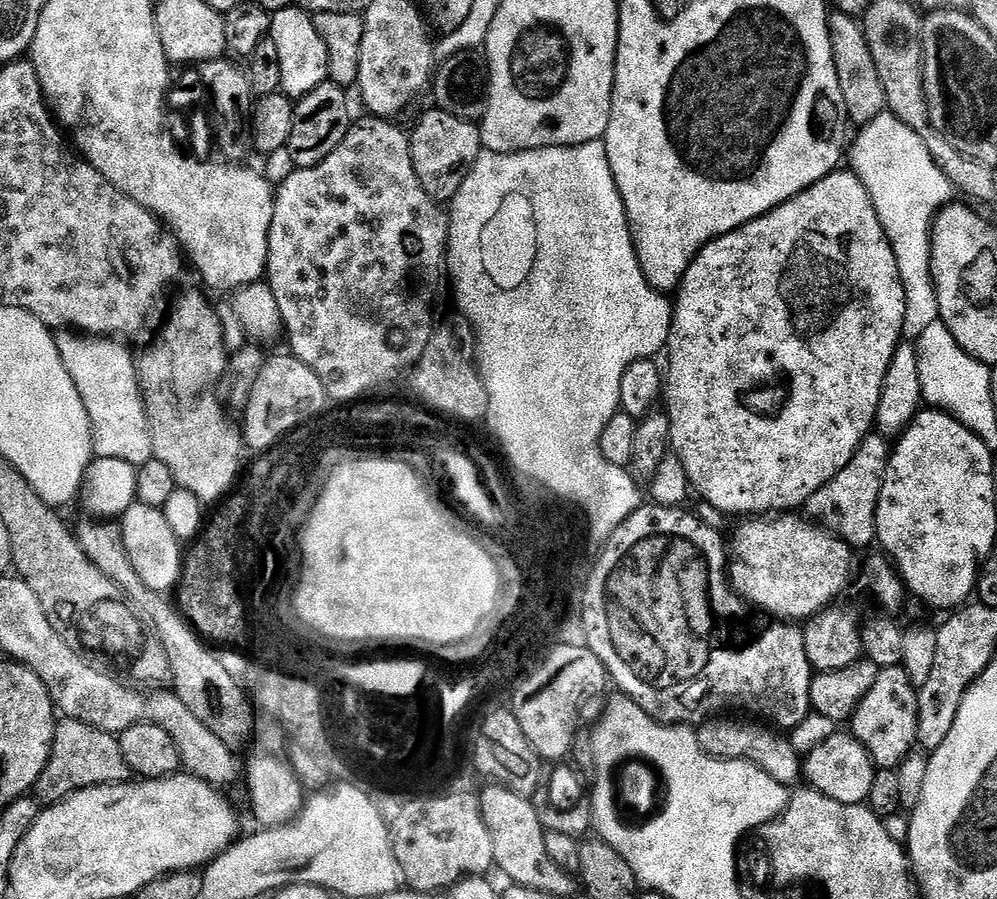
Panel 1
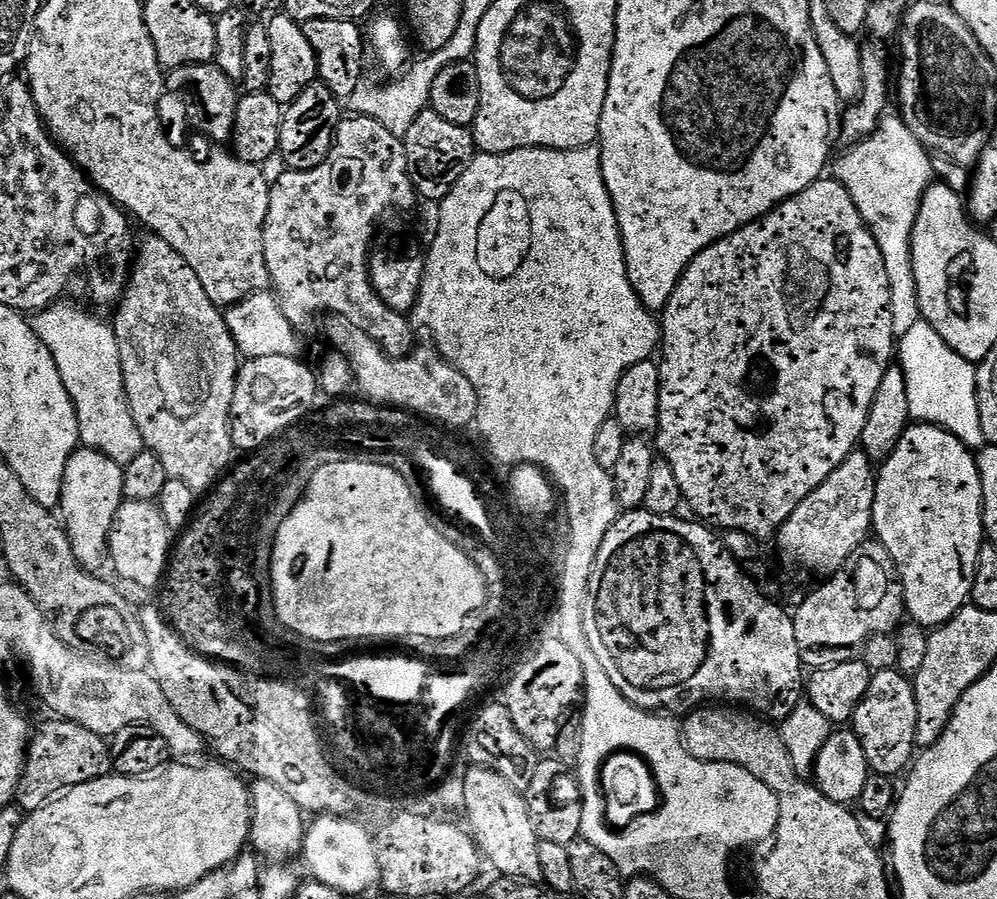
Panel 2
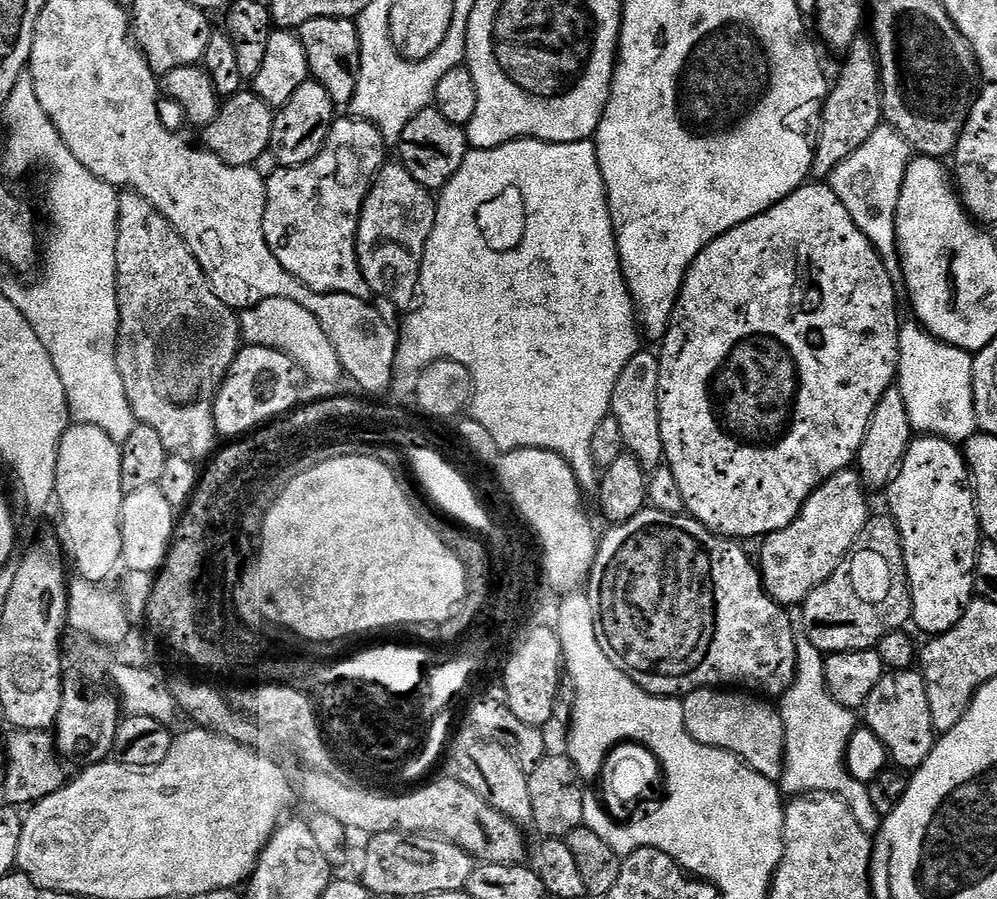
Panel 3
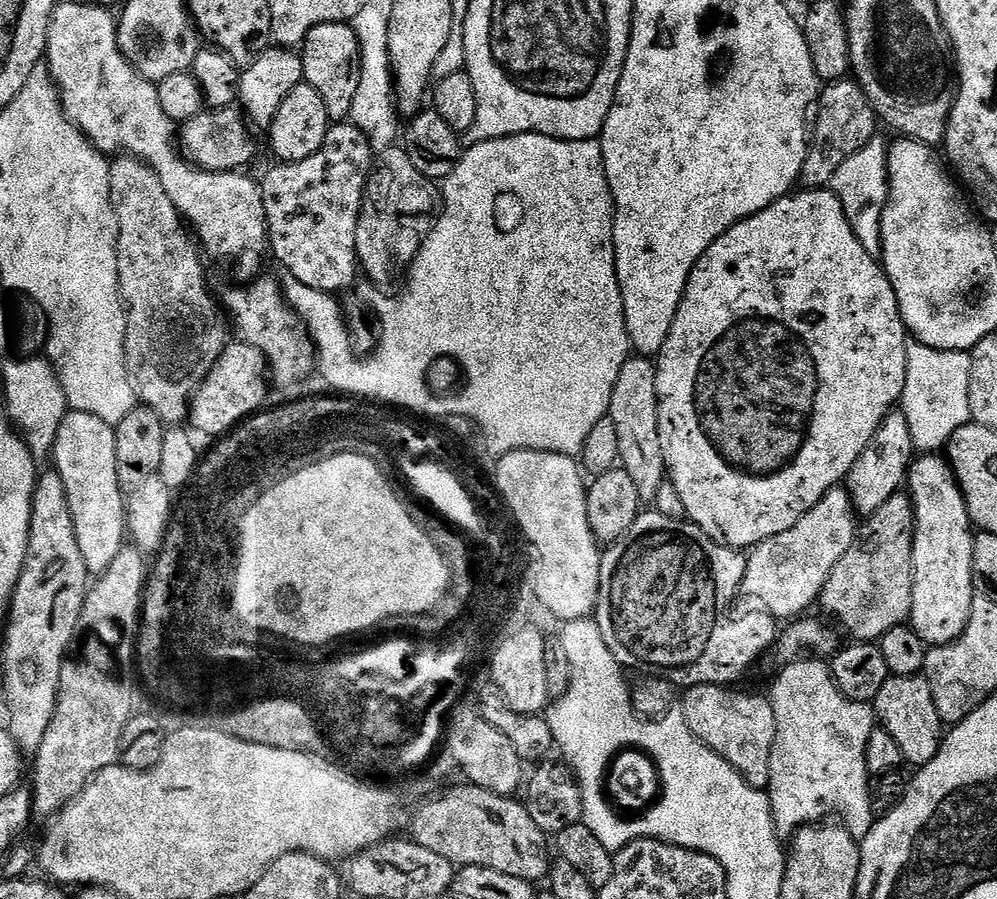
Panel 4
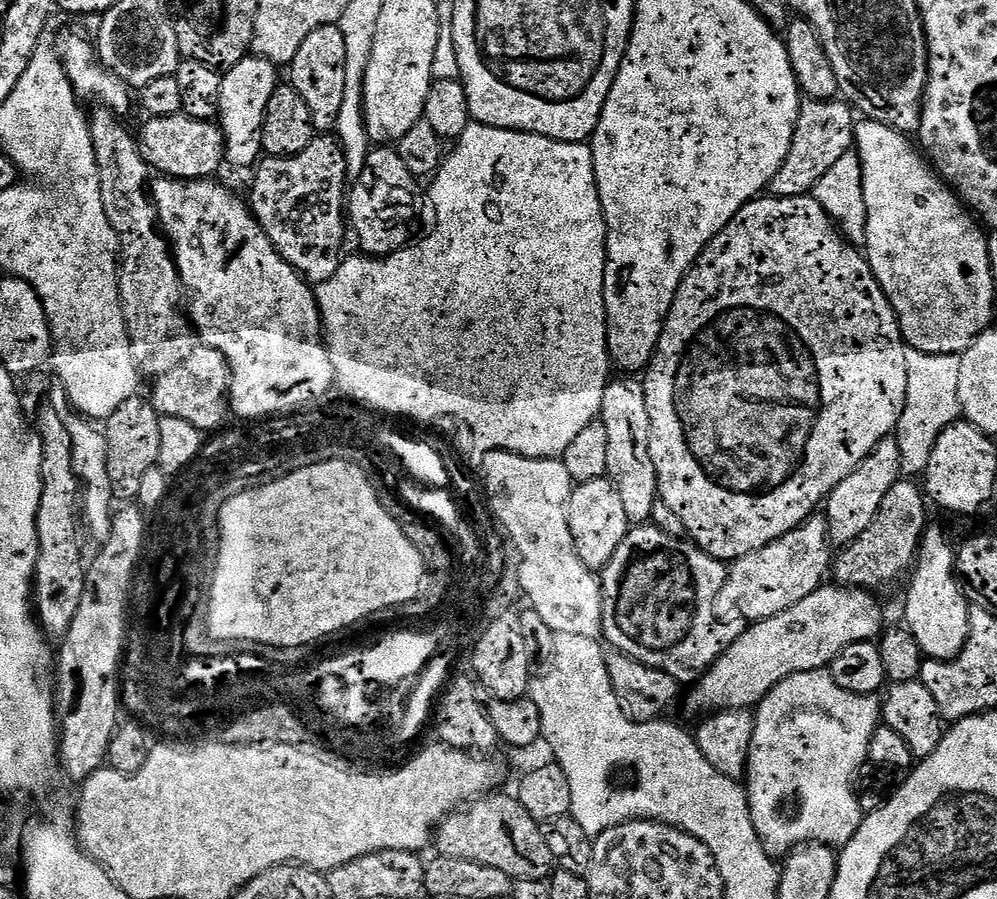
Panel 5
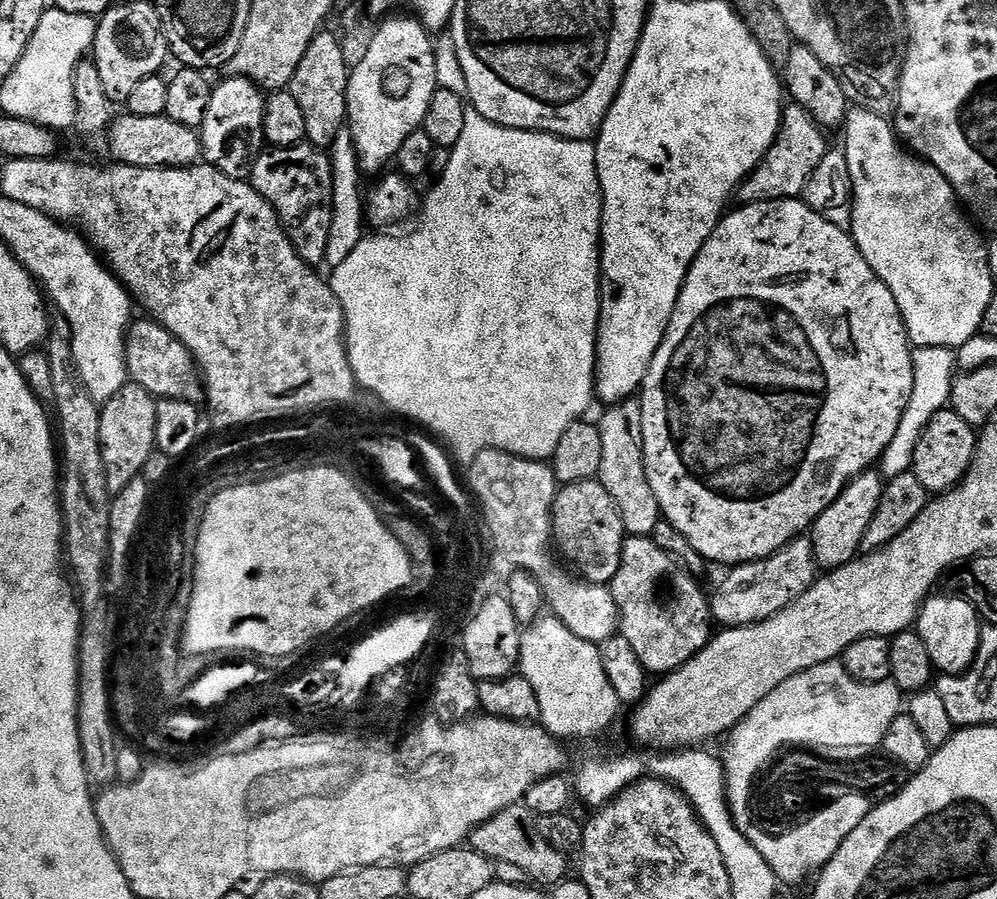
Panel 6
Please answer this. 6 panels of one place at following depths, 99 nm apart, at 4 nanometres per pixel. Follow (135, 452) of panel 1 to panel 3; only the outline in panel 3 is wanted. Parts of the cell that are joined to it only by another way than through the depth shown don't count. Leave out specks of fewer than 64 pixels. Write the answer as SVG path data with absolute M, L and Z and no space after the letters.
M25 74L18 78L14 90L10 90L10 98L2 106L2 112L4 112L4 128L8 131L8 137L4 140L4 168L9 172L7 175L9 177L24 176L27 172L34 171L35 168L45 168L48 171L48 193L44 196L44 204L48 207L48 220L52 223L53 230L56 231L49 234L48 244L46 240L46 247L42 252L44 273L41 274L40 280L34 281L33 284L19 284L18 281L12 280L5 288L2 288L2 294L10 302L14 302L14 306L18 306L20 313L30 322L34 334L38 334L42 346L46 346L46 354L50 354L50 358L54 362L54 370L58 370L58 378L62 378L62 390L66 390L69 417L77 424L98 426L116 444L123 446L126 438L130 438L130 434L136 428L138 421L136 415L130 410L130 402L126 398L126 386L122 386L122 374L118 374L118 362L116 361L116 339L120 329L120 311L118 310L118 294L116 293L116 239L118 238L120 192L112 185L102 182L102 178L90 174L90 170L86 170L86 166L82 166L82 162L78 162L78 158L74 158L74 154L70 154L70 146L66 146L66 142L62 142L62 134L58 134L54 122L50 122L50 114L46 114L46 110L42 110L42 102L38 102L38 94L34 91L32 75Z

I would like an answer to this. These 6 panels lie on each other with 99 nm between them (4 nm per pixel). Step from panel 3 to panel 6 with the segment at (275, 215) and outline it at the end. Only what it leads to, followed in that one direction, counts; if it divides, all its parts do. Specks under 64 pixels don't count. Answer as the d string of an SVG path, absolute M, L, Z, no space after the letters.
M311 146L269 147L254 162L250 183L276 211L284 233L290 238L302 262L313 266L323 265L334 202L334 178L329 157L321 149Z

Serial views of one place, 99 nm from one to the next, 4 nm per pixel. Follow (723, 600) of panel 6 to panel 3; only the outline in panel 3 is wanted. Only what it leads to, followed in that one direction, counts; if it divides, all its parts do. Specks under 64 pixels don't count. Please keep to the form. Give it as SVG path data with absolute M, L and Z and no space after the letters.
M859 471L836 472L809 494L794 523L763 537L760 560L758 556L760 578L777 604L803 605L809 594L834 574L870 519L867 495Z

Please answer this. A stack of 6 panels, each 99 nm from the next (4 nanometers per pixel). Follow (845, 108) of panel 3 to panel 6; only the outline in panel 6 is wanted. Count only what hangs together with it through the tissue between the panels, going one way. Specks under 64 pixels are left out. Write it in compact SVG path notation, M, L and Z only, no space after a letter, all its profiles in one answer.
M789 103L784 109L784 117L780 120L780 132L772 149L766 153L751 176L740 185L738 196L744 204L755 204L757 200L794 200L804 195L804 187L818 170L818 162L826 158L830 145L824 141L825 129L802 110L802 106Z

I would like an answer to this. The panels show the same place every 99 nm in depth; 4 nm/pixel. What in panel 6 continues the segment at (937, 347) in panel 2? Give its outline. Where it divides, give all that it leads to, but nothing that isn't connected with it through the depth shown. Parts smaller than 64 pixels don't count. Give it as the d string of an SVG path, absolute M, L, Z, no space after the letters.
M916 348L912 353L912 369L914 390L910 394L910 402L902 414L902 422L898 422L898 430L894 430L894 438L890 438L890 446L886 446L878 461L878 471L885 481L912 471L914 446L922 430L926 430L934 414L949 407L952 399L952 375L956 373L956 352L950 348Z

